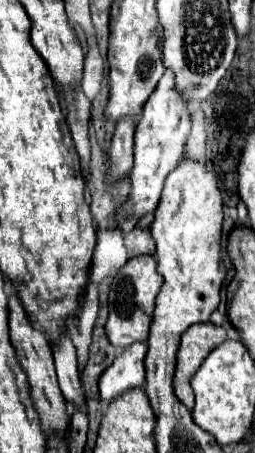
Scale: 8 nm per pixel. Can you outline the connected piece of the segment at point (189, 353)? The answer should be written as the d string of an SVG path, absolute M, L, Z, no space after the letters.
M211 322L193 324L183 336L177 354L177 370L173 378L173 388L177 398L187 406L193 408L193 390L189 386L191 376L197 372L201 362L207 354L227 340L227 332L223 326L215 326Z

